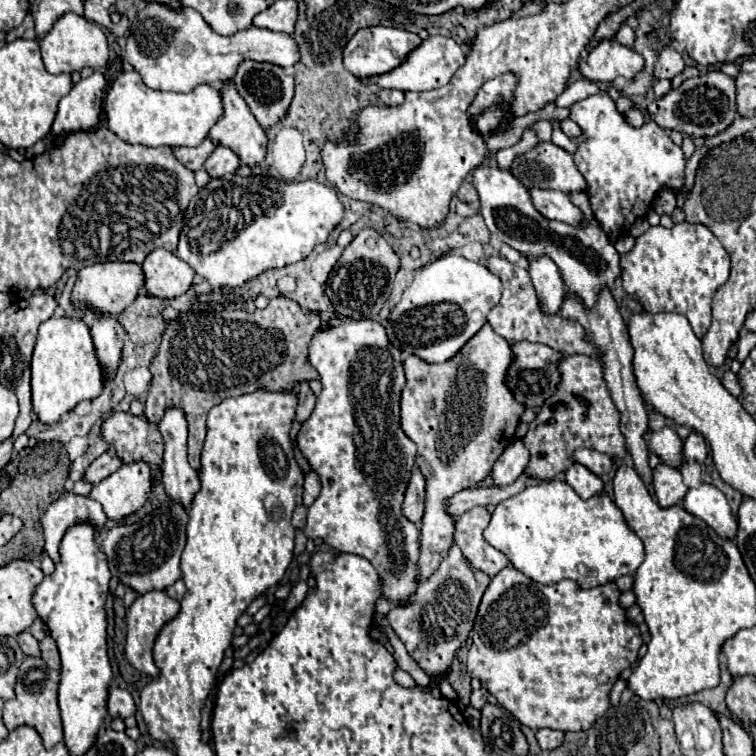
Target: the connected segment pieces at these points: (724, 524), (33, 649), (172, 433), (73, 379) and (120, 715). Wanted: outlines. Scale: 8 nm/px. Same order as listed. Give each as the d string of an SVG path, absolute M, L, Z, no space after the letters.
M702 483L700 487L688 489L682 499L682 507L688 513L704 519L722 537L736 537L736 519L732 517L730 505L718 487Z
M22 631L18 635L18 645L22 647L22 651L30 657L40 657L40 649L38 649L38 641L28 633L28 631Z
M172 407L158 423L158 429L164 435L164 465L162 465L162 479L166 493L180 501L184 507L190 507L192 495L200 489L198 473L190 467L186 455L186 435L188 423L180 409Z
M50 317L38 327L38 339L32 353L32 407L38 415L38 421L44 425L52 425L60 421L60 417L68 411L72 411L80 401L94 399L100 395L104 387L104 373L100 369L100 363L96 361L94 345L90 331L82 319L70 319L70 317Z
M110 689L110 697L108 697L108 713L112 719L126 719L130 715L136 713L136 703L132 699L132 695L124 689Z

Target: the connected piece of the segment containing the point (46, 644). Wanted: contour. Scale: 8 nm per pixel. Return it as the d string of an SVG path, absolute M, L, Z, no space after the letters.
M46 635L42 641L40 641L40 649L42 649L42 659L46 661L46 665L50 669L56 669L60 671L60 657L58 657L58 647L54 643L54 639L50 635Z

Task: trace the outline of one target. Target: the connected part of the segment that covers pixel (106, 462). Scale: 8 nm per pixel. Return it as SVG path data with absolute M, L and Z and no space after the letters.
M104 453L104 455L100 455L96 461L92 461L92 465L84 471L84 477L82 477L82 481L90 481L92 485L96 485L96 483L100 483L102 479L106 479L108 475L112 475L116 469L120 469L122 467L122 463L120 463L120 459L114 455L114 453Z

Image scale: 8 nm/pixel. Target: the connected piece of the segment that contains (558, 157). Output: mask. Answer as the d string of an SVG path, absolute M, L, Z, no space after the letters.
M540 143L532 151L518 155L510 173L526 187L558 189L564 193L586 191L586 179L576 169L572 155L554 143Z

